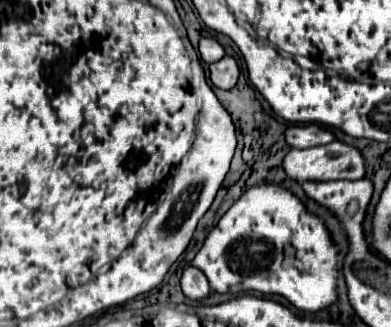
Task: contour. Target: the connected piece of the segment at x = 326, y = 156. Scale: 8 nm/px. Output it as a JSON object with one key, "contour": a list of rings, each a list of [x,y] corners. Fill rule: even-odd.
{"contour":[[[338,140],[326,144],[326,146],[314,146],[314,148],[304,148],[304,150],[296,150],[292,148],[284,162],[284,172],[288,178],[296,180],[298,184],[304,182],[326,182],[326,180],[360,180],[364,176],[364,162],[362,162],[362,154],[352,148],[346,146]]]}

